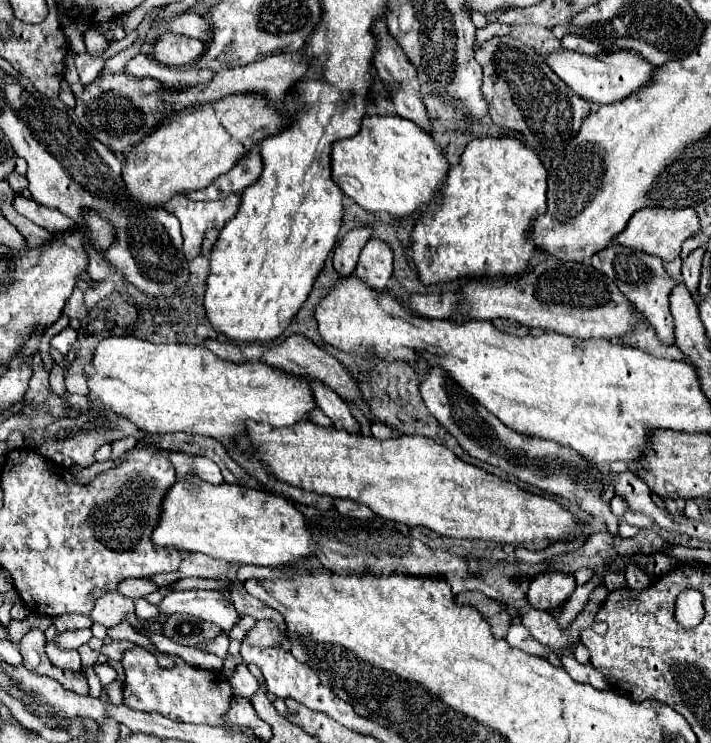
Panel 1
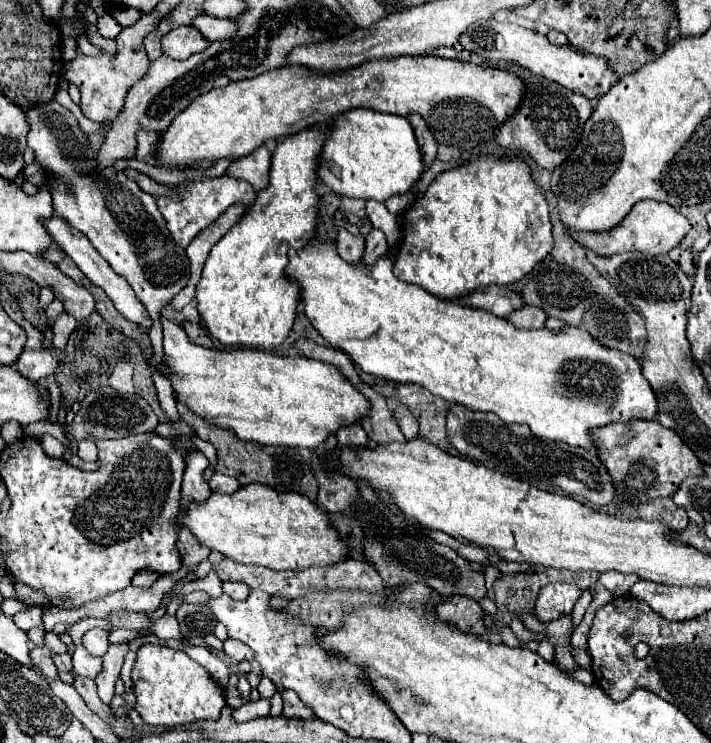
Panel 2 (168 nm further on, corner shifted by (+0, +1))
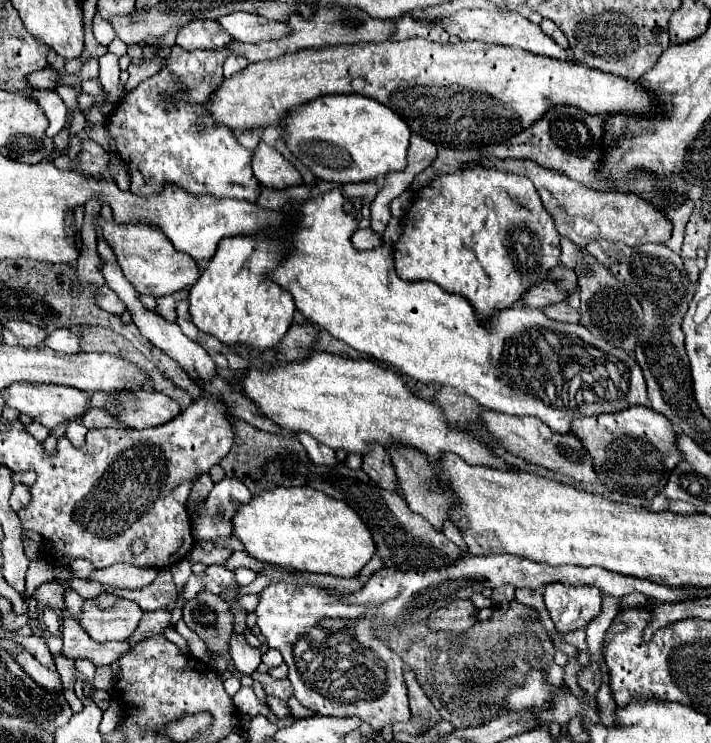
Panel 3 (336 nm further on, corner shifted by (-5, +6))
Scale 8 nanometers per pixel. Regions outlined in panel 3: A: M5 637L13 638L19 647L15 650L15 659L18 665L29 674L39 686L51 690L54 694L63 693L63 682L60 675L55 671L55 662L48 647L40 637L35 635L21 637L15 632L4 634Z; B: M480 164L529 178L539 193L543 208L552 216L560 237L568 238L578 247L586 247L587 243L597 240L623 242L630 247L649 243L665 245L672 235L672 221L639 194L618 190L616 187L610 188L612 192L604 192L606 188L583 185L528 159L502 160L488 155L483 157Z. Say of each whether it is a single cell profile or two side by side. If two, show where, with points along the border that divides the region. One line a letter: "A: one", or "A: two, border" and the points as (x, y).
A: two, border (19, 647), (29, 651), (42, 664), (54, 671)
B: one

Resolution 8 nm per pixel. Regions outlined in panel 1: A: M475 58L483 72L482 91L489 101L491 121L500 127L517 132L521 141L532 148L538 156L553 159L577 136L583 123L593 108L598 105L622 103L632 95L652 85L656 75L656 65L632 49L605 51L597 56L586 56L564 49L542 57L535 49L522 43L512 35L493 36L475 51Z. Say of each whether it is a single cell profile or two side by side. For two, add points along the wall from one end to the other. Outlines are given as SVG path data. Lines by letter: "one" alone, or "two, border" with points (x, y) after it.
A: two, border (544, 57), (544, 61), (552, 70), (593, 107)

